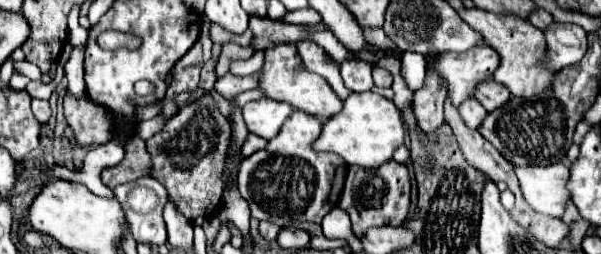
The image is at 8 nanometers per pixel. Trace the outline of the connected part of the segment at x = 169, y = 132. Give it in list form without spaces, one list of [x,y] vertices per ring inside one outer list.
[[[209,96],[179,108],[179,112],[165,124],[165,128],[147,140],[151,156],[151,176],[159,180],[175,208],[189,220],[199,216],[209,218],[221,206],[221,172],[229,146],[231,126],[229,120],[217,110]]]

